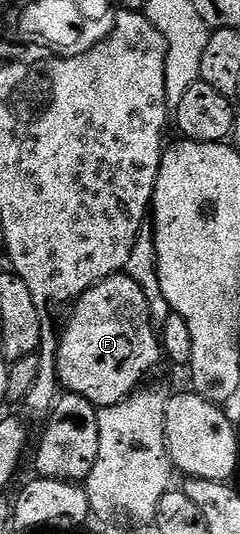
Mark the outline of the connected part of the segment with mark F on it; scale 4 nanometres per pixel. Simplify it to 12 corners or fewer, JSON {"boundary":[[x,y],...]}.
{"boundary":[[130,275],[79,296],[58,340],[63,391],[120,404],[161,362]]}

